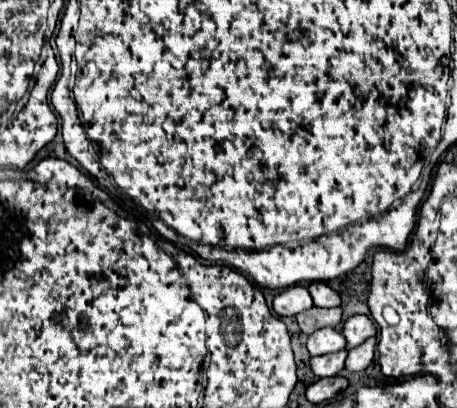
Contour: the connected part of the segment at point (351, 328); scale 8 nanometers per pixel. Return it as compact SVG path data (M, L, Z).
M358 314L358 316L352 316L352 318L348 318L344 322L342 336L346 338L346 350L352 350L358 344L366 342L368 338L376 336L376 326L374 326L374 322L368 316Z

